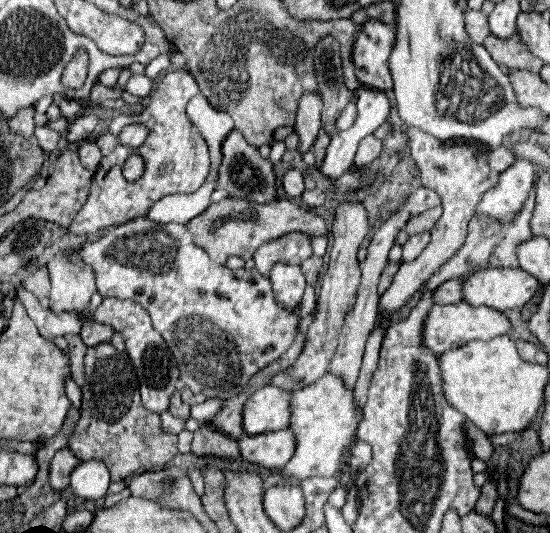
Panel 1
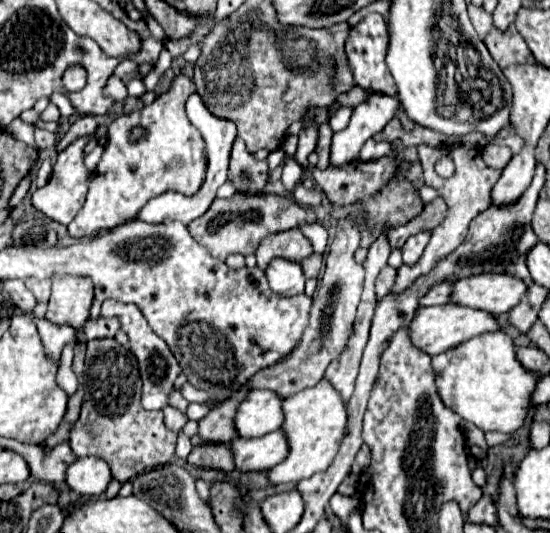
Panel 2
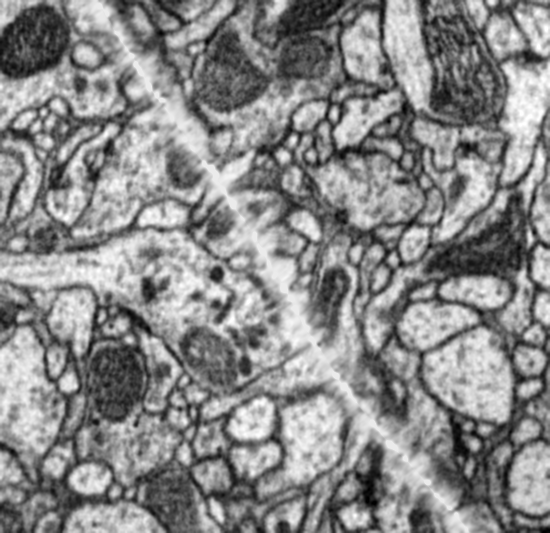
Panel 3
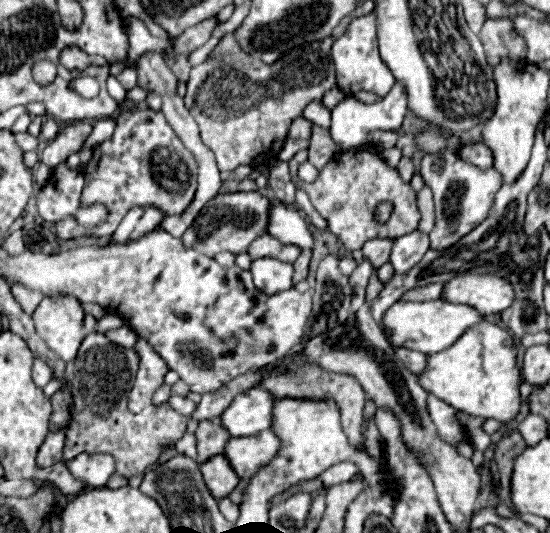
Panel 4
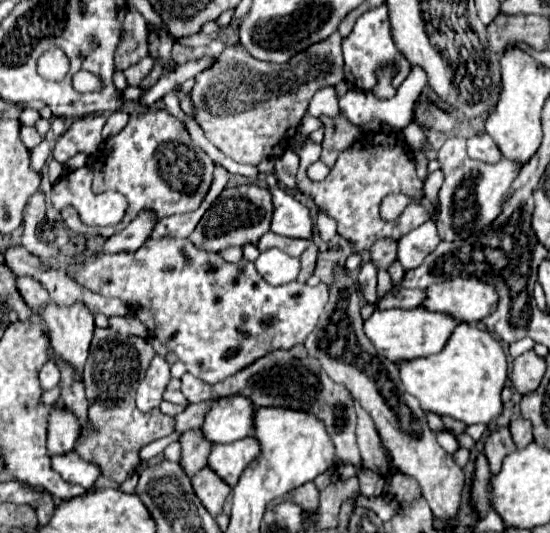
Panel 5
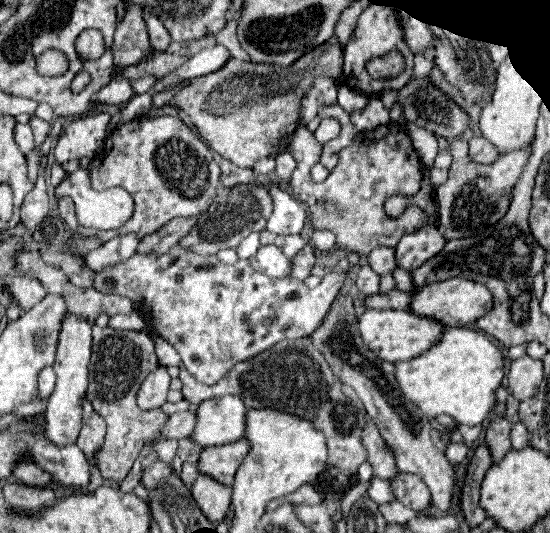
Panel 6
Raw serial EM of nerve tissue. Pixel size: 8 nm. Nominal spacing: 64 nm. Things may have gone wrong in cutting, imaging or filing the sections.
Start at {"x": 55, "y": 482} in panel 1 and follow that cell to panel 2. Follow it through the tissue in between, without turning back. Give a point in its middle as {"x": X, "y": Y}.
{"x": 49, "y": 466}

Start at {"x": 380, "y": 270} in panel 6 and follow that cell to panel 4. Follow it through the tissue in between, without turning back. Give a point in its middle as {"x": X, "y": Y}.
{"x": 377, "y": 251}

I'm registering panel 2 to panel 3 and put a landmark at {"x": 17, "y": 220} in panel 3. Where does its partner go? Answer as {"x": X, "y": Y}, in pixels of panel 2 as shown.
{"x": 13, "y": 215}

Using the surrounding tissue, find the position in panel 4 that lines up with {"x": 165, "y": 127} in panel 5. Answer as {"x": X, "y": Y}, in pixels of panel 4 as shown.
{"x": 156, "y": 132}

